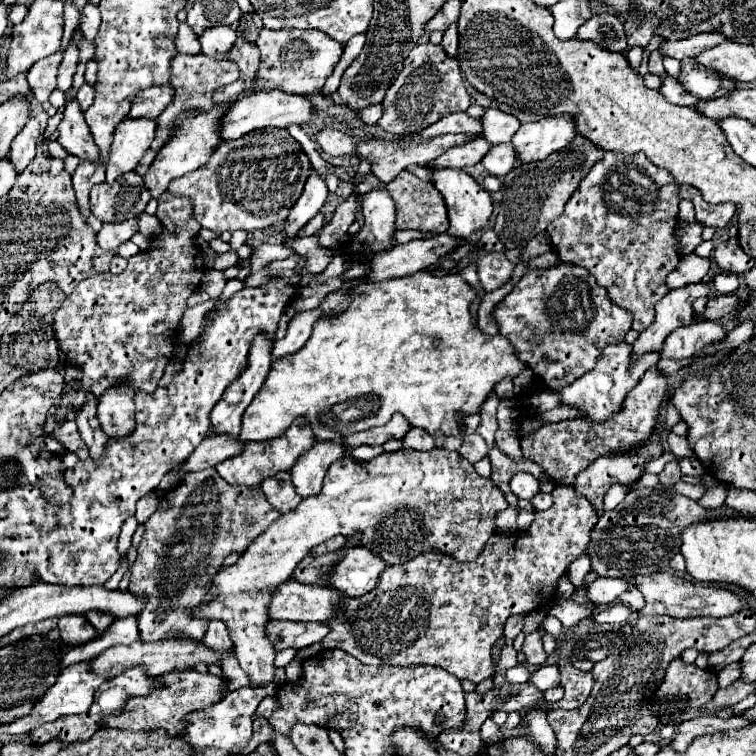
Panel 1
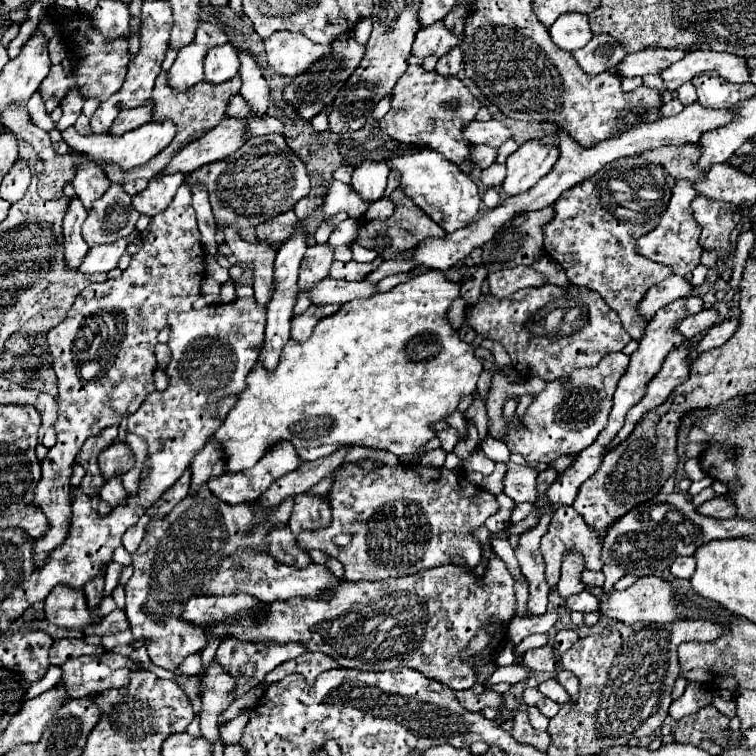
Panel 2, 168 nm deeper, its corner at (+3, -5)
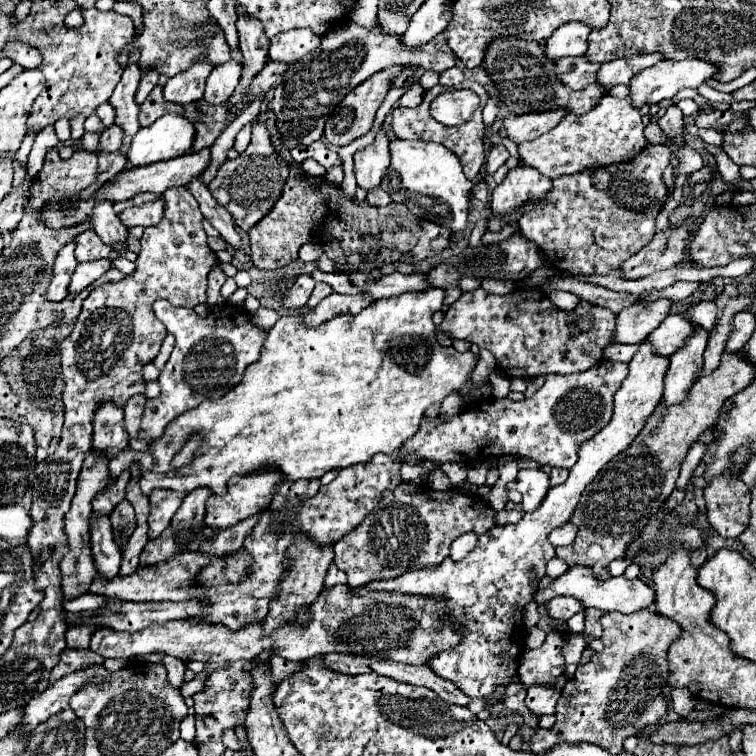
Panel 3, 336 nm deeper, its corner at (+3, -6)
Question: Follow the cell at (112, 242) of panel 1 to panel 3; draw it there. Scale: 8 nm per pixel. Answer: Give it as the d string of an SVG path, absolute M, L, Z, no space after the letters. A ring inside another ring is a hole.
M100 258L100 260L92 260L92 262L78 264L76 266L76 272L72 274L72 282L70 282L68 290L70 292L84 290L88 284L92 284L100 276L104 276L110 268L112 268L112 260L108 260L108 258Z

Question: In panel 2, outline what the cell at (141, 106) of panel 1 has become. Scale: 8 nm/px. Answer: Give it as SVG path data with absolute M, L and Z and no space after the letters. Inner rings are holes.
M146 103L142 107L134 107L130 111L120 111L118 119L110 127L110 135L122 135L122 133L136 129L148 121L152 121L152 107Z

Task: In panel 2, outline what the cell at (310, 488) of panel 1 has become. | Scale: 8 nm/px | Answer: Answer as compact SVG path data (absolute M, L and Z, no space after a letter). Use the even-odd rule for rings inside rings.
M296 495L294 509L290 515L290 531L298 535L298 531L312 531L330 525L330 507L318 495Z

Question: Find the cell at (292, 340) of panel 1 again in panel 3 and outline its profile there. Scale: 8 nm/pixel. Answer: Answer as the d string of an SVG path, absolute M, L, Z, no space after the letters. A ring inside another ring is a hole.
M332 294L328 298L324 298L316 308L310 308L302 320L306 326L318 326L326 320L330 320L332 316L338 314L358 314L362 308L366 308L372 300L368 296L356 294L356 296L342 296L342 294Z

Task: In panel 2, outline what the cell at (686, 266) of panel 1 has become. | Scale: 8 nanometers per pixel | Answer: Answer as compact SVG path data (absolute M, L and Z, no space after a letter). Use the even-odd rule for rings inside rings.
M670 275L666 281L650 287L650 291L642 297L642 301L638 305L638 313L646 321L650 321L658 309L666 307L668 303L672 303L680 297L686 297L690 291L692 291L692 285L684 277Z

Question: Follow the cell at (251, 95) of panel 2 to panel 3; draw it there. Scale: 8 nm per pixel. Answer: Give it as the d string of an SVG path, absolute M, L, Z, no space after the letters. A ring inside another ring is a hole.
M256 118L252 122L252 140L248 148L238 158L226 160L220 166L216 178L208 184L208 188L216 198L216 202L232 214L232 218L242 230L248 232L256 222L260 222L272 210L276 200L282 196L288 174L290 174L290 164L282 160L282 156L274 150L266 124L260 118Z

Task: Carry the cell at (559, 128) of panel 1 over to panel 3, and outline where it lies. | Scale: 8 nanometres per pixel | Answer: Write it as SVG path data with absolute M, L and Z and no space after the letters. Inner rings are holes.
M518 164L516 168L512 168L508 172L504 182L494 188L492 198L490 198L490 206L492 206L494 214L512 212L512 210L520 208L522 204L526 204L526 200L530 200L530 196L542 198L550 190L552 190L550 178L542 176L532 166Z

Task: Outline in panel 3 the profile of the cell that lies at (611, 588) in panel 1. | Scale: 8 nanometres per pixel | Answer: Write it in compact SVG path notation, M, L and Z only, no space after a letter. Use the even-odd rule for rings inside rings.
M556 596L548 602L548 616L558 618L558 620L568 620L576 612L584 610L582 600L578 598L566 598L566 596Z

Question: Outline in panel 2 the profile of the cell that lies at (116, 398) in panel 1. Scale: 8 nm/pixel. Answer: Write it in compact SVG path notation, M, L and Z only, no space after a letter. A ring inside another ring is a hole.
M114 443L106 451L100 453L98 457L100 465L100 475L104 481L110 481L114 477L120 477L128 473L134 467L134 453L126 443Z

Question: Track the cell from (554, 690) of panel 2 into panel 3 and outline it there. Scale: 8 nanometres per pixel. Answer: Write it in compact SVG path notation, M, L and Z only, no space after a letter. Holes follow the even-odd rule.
M534 684L534 686L528 688L526 706L534 714L538 714L538 716L542 716L542 714L554 714L554 706L556 706L558 696L560 696L560 690L556 690L556 688Z

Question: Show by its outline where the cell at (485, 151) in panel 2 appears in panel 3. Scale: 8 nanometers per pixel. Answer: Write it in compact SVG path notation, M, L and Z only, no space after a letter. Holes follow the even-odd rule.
M502 144L492 146L492 148L490 148L490 156L488 156L488 160L486 160L486 170L488 170L488 174L494 174L506 160L508 160L508 150L506 150Z

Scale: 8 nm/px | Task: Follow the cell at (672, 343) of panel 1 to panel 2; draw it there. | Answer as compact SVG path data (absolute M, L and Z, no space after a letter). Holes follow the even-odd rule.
M734 317L734 319L724 319L722 323L716 323L696 345L696 351L708 351L708 349L714 349L718 345L724 345L726 339L730 339L730 335L734 335L734 329L738 329L738 323L740 319Z

